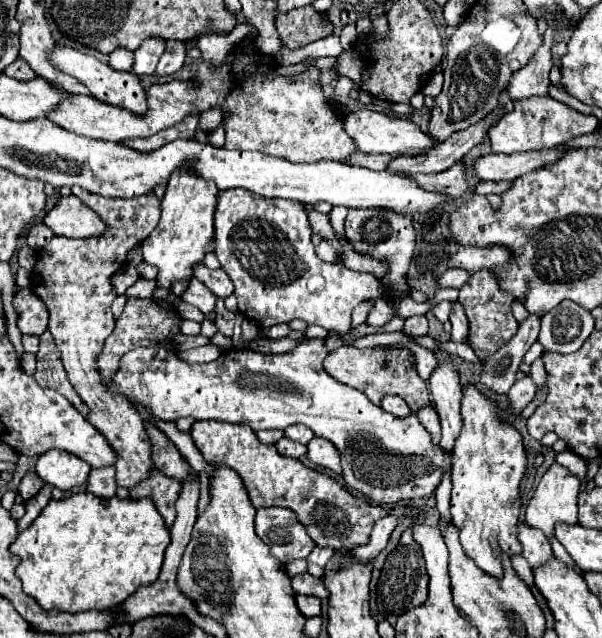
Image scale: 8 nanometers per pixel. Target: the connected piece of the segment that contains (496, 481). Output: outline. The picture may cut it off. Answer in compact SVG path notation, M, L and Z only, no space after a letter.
M466 385L462 397L462 431L452 449L452 523L458 527L464 553L492 577L502 577L502 559L494 555L490 541L496 541L508 557L520 555L516 523L520 517L520 481L526 473L522 435L502 421L496 405L482 397L476 387Z

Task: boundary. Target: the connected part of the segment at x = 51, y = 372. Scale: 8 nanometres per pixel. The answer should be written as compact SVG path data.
M44 331L40 335L40 351L36 357L38 357L38 369L34 373L36 381L42 387L56 387L68 401L72 401L72 405L82 415L88 415L84 401L80 397L76 397L76 391L66 377L66 371L64 371L62 361L60 361L60 351L58 351L58 347L56 347L56 343L48 331Z

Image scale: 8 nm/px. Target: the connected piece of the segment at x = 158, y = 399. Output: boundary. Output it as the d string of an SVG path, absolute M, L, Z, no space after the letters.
M322 339L304 341L294 351L284 355L260 355L250 349L232 349L222 353L216 361L200 365L188 365L164 347L136 347L122 357L120 371L110 381L108 391L128 397L132 403L142 405L162 421L176 421L180 417L216 419L226 423L242 423L254 431L286 429L288 425L302 423L310 427L314 435L324 437L336 445L340 451L342 477L346 485L364 493L372 503L386 505L406 499L416 501L430 497L442 479L442 471L450 467L450 455L430 441L430 435L424 431L414 413L408 417L394 417L368 401L368 397L358 389L346 387L332 379L322 367L326 355L328 349Z

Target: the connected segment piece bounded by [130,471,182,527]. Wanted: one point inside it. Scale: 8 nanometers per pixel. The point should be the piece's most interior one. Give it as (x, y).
(163, 490)

